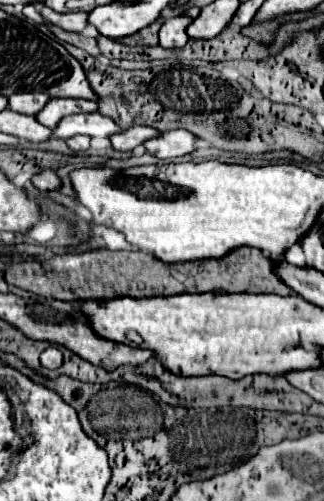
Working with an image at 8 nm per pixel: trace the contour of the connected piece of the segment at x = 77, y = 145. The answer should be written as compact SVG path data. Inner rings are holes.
M74 136L74 138L68 138L66 144L68 144L70 150L74 150L74 152L82 152L82 150L88 150L88 146L90 146L90 138L88 138L88 136Z

